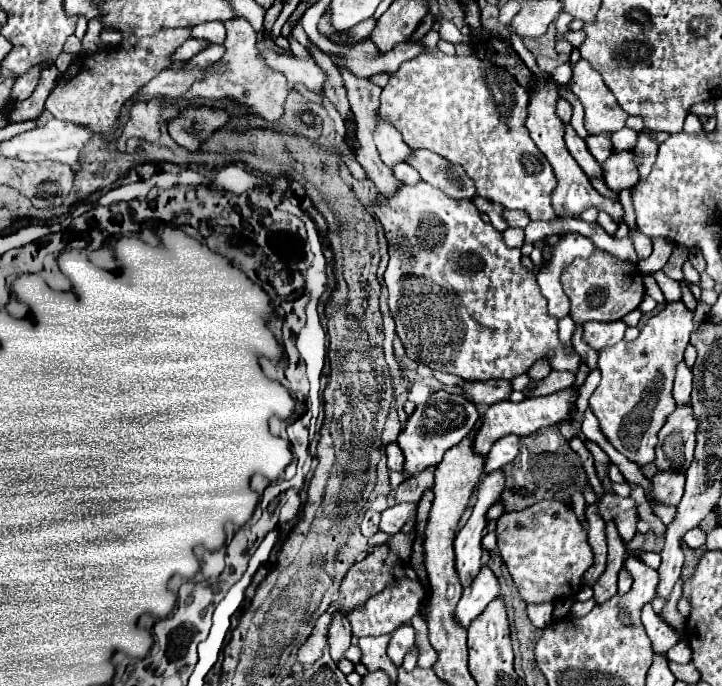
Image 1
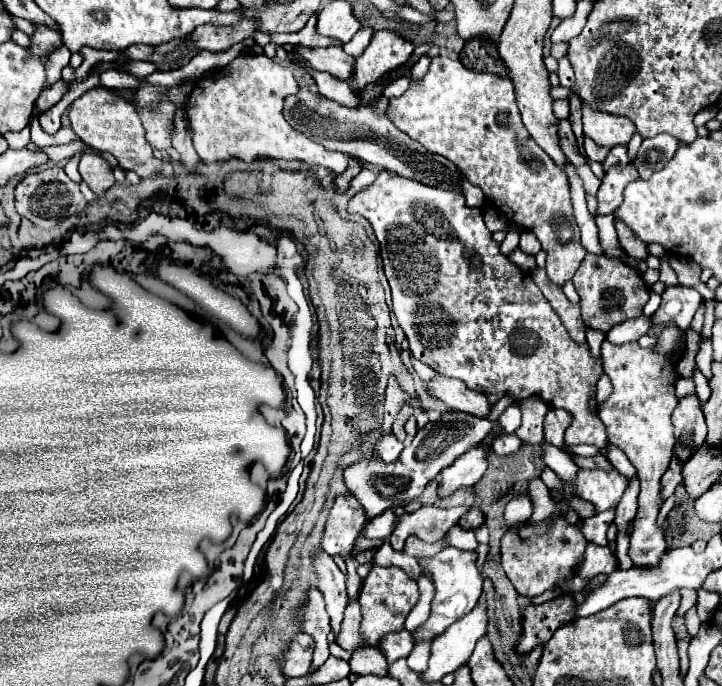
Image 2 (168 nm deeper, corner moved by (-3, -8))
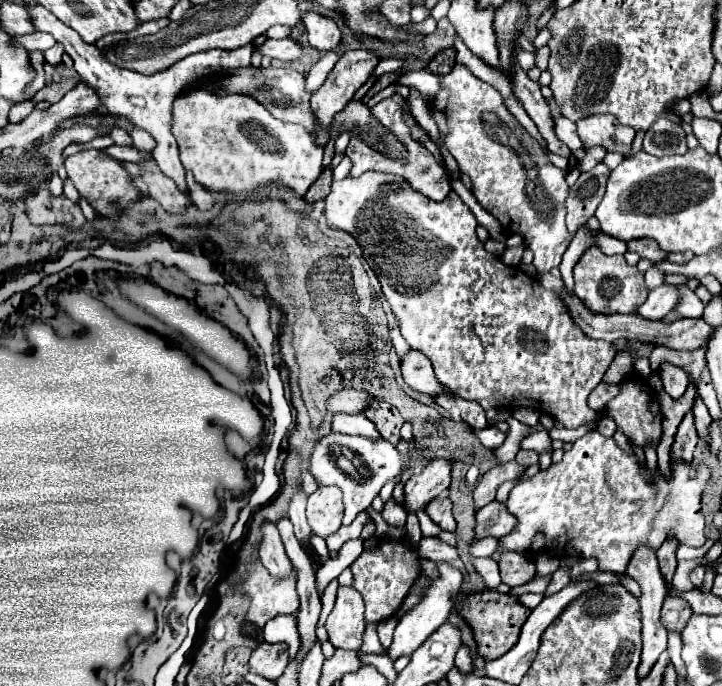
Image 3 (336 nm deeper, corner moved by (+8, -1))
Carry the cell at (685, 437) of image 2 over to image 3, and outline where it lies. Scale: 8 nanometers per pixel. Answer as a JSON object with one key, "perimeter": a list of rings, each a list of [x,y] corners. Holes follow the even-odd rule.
{"perimeter":[[[662,363],[660,367],[662,367],[660,377],[662,377],[662,383],[664,383],[664,391],[672,399],[680,399],[684,395],[684,391],[686,391],[686,385],[688,385],[686,373],[680,367],[672,365],[672,363]]]}

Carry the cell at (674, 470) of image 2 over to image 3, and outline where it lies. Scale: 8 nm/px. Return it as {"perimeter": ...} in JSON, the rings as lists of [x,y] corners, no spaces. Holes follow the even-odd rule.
{"perimeter":[[[688,411],[674,435],[674,443],[670,447],[670,461],[676,461],[676,457],[684,457],[684,461],[692,461],[696,443],[698,443],[698,435],[696,435],[692,413]]]}

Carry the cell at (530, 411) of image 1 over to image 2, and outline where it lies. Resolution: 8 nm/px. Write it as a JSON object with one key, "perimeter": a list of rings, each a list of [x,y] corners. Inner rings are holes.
{"perimeter":[[[479,446],[471,448],[439,474],[439,486],[437,486],[439,498],[451,496],[459,488],[475,486],[477,480],[485,474],[485,470],[487,470],[485,448],[479,448]]]}

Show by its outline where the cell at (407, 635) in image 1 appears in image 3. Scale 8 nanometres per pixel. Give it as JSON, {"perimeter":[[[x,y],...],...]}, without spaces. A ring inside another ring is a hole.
{"perimeter":[[[338,587],[336,603],[326,619],[330,643],[340,649],[360,649],[364,637],[364,607],[362,597],[354,587]]]}

